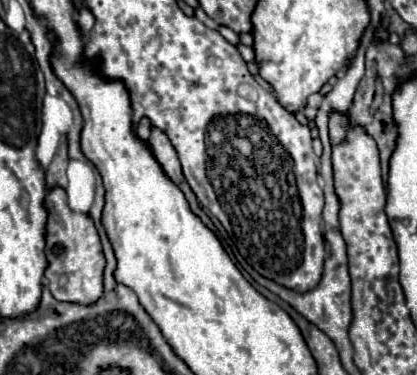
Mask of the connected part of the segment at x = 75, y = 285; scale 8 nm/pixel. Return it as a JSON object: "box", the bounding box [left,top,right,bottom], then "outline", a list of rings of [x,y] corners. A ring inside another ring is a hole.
{"box":[45,188,105,306],"outline":[[[53,188],[45,198],[47,208],[47,246],[45,254],[49,260],[49,268],[45,276],[49,280],[49,290],[53,298],[59,302],[77,302],[81,306],[93,306],[103,296],[103,272],[105,272],[105,256],[101,250],[99,234],[93,220],[85,214],[73,212],[67,206],[67,194],[63,188]],[[65,274],[65,286],[59,286],[59,276]]]}

